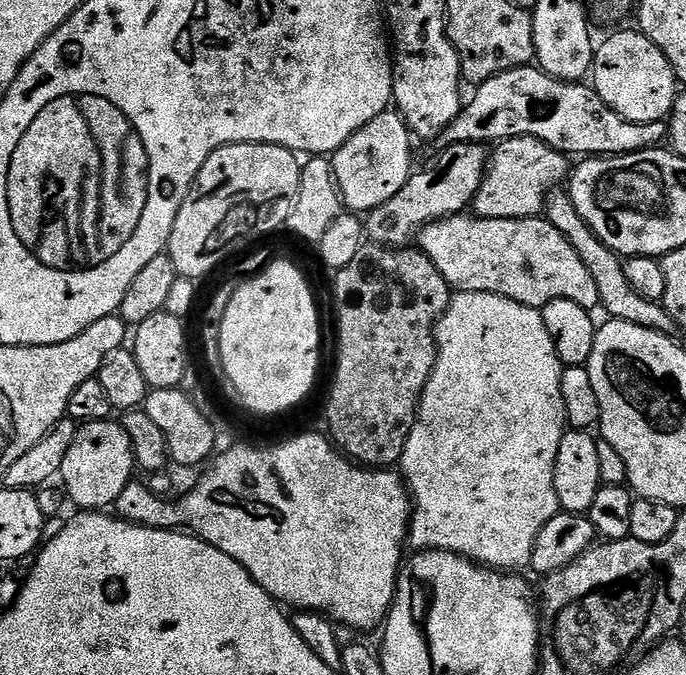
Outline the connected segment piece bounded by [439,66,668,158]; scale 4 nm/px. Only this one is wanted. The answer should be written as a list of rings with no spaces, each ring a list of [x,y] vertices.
[[[525,66],[511,68],[500,72],[494,78],[482,81],[475,89],[472,101],[465,103],[460,109],[458,118],[446,126],[446,130],[440,135],[439,143],[449,144],[482,144],[491,145],[493,142],[529,136],[538,138],[544,144],[548,144],[556,152],[563,152],[569,157],[575,158],[599,158],[601,156],[623,156],[626,152],[643,152],[645,148],[654,148],[663,145],[668,138],[668,126],[663,120],[639,124],[638,122],[626,122],[622,114],[614,114],[602,98],[587,83],[568,83],[548,76],[539,67]]]

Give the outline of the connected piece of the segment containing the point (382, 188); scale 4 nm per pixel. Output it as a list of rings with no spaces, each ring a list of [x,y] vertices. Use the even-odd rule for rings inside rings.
[[[389,110],[378,114],[378,118],[366,122],[366,126],[357,130],[337,152],[331,153],[332,177],[336,179],[336,188],[340,191],[343,207],[352,214],[367,214],[382,206],[382,202],[390,202],[390,198],[394,198],[394,194],[398,194],[398,190],[406,186],[414,171],[412,144],[414,145],[414,137],[409,132],[406,122],[399,112]]]

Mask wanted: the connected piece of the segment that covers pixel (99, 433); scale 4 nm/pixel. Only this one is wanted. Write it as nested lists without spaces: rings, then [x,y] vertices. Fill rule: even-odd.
[[[109,418],[77,427],[74,442],[70,442],[70,450],[66,450],[66,459],[62,461],[59,479],[64,480],[64,488],[68,491],[69,498],[77,504],[77,509],[108,510],[115,505],[118,494],[122,494],[122,490],[126,490],[126,486],[133,483],[132,472],[136,471],[136,459],[130,446],[130,434],[126,434],[126,430],[119,422]]]

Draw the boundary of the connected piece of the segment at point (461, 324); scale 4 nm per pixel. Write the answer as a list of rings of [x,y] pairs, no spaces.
[[[456,292],[448,304],[440,321],[436,324],[436,365],[428,379],[428,385],[420,399],[420,409],[416,412],[416,421],[410,430],[410,438],[406,442],[406,450],[402,454],[399,467],[411,495],[412,522],[408,530],[408,540],[416,550],[435,550],[437,552],[453,552],[482,564],[485,568],[503,570],[508,574],[516,574],[527,569],[532,563],[534,542],[538,542],[538,534],[542,534],[542,526],[550,522],[562,511],[558,502],[558,494],[554,490],[554,462],[558,458],[558,446],[562,446],[562,438],[568,428],[566,406],[562,402],[562,374],[565,365],[560,363],[554,350],[554,342],[550,338],[550,330],[546,330],[544,313],[539,308],[531,308],[525,304],[514,302],[498,294],[485,292]]]

